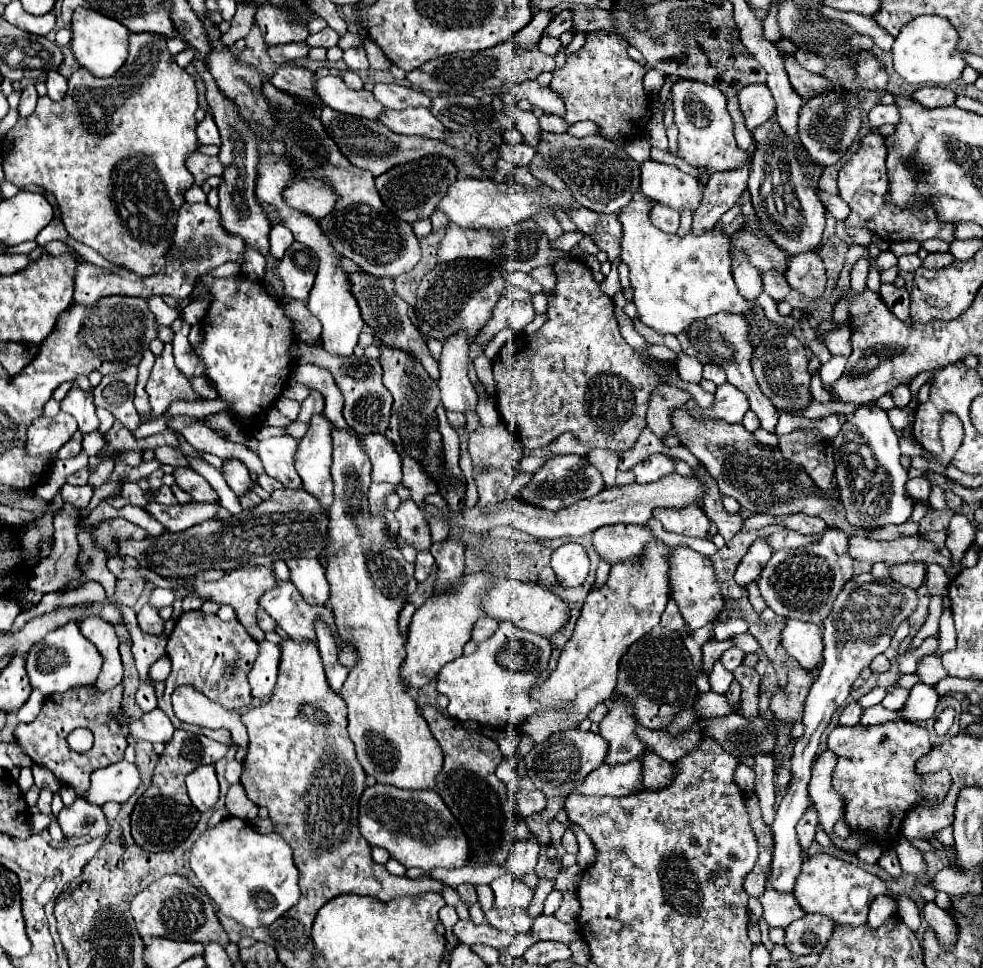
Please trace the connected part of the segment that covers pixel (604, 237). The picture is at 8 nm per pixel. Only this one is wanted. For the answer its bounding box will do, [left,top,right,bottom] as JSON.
[566,209,622,261]

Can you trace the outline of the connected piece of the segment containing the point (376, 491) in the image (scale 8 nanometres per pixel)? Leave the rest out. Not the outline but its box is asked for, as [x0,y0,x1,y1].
[368,483,396,515]

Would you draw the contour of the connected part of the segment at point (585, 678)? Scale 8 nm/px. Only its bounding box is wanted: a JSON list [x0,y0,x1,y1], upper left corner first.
[522,541,668,743]

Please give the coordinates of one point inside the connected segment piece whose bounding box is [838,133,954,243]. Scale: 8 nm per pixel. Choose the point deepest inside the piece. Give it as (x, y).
(862, 183)

